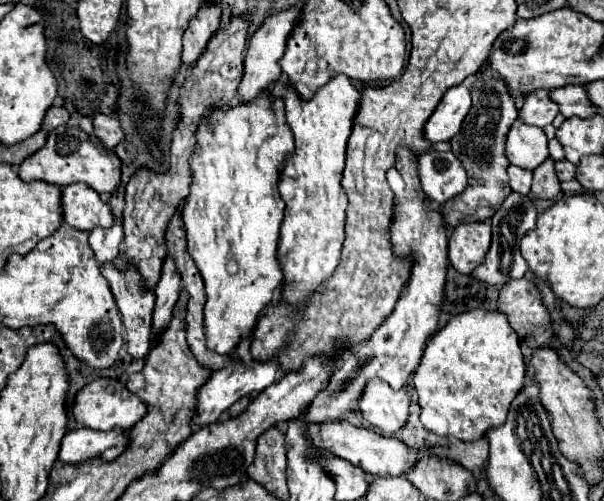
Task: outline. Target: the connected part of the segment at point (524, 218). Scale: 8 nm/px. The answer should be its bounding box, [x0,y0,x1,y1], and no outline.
[473,193,537,285]

